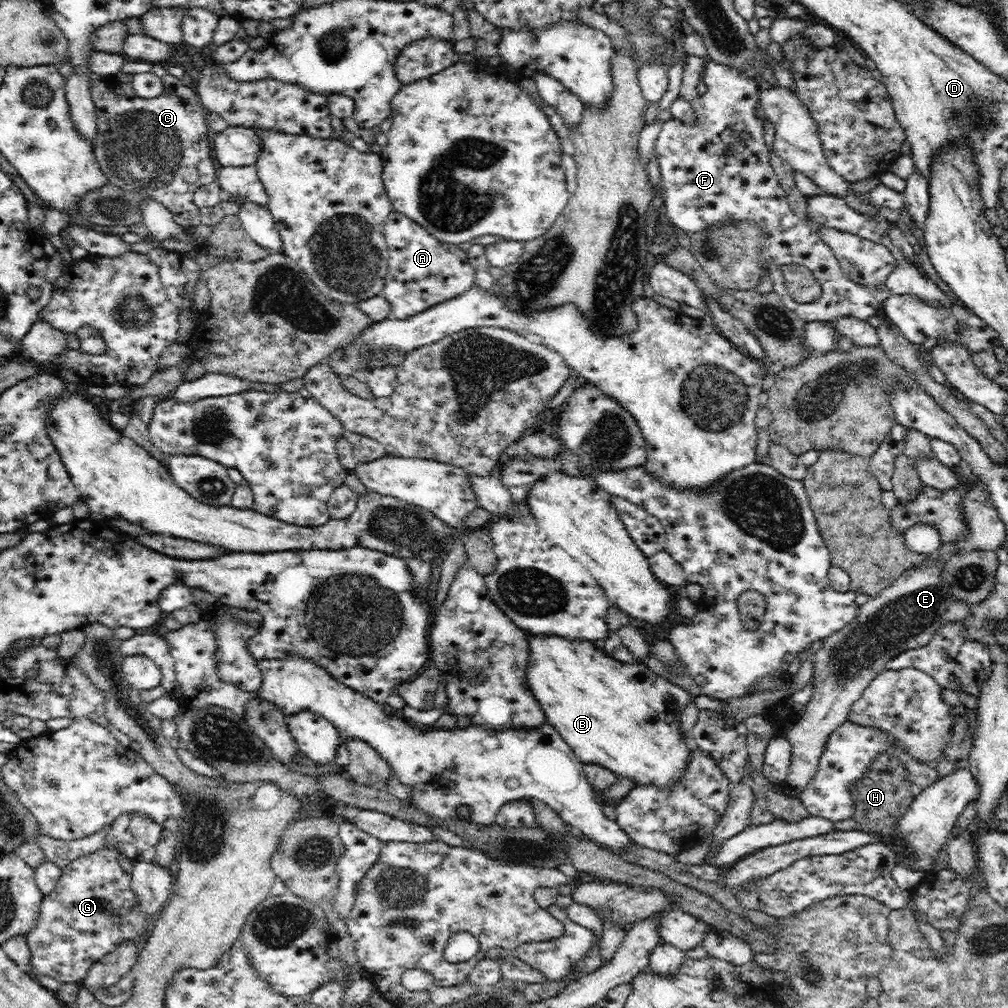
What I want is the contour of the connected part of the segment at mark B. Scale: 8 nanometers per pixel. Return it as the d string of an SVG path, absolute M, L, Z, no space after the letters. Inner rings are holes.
M526 632L526 636L529 641L530 651L530 666L528 666L528 672L526 672L526 681L528 681L528 687L534 694L534 697L538 699L540 706L544 709L546 715L546 721L560 733L560 736L572 747L576 756L582 763L599 764L608 770L611 770L614 774L623 775L626 778L631 778L636 785L643 784L644 786L657 786L658 788L668 788L668 786L674 786L678 782L678 778L686 772L688 768L688 762L690 762L690 750L692 749L692 741L684 738L682 731L680 731L680 715L686 708L686 705L690 701L694 701L694 705L700 710L713 710L719 713L725 713L725 703L720 699L715 699L706 695L694 696L687 690L684 690L679 684L667 681L663 676L657 675L650 667L644 662L636 664L628 664L620 662L611 657L603 648L597 648L592 641L584 640L572 640L564 639L562 636L538 636L537 634L531 634Z

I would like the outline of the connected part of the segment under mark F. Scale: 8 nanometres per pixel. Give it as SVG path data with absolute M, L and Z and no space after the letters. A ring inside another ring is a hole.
M711 60L705 64L703 81L708 86L705 94L698 95L691 102L696 122L688 124L675 118L666 120L655 140L654 152L660 163L660 184L664 189L663 201L670 223L690 235L726 221L754 221L762 231L760 247L770 253L767 278L773 282L773 291L806 323L835 322L839 316L867 320L892 295L911 294L938 307L947 307L951 303L950 297L924 274L918 264L910 263L900 249L893 246L889 237L890 223L880 215L862 214L842 197L825 194L812 197L814 204L812 208L807 208L809 219L797 216L790 208L786 192L778 183L770 164L768 147L764 143L766 118L758 119L756 116L759 102L756 79L746 76L738 67ZM820 226L857 234L887 246L896 266L888 274L886 282L866 286L848 280L832 249L820 239ZM788 264L802 264L812 271L821 283L818 300L802 304L790 296L780 269Z

